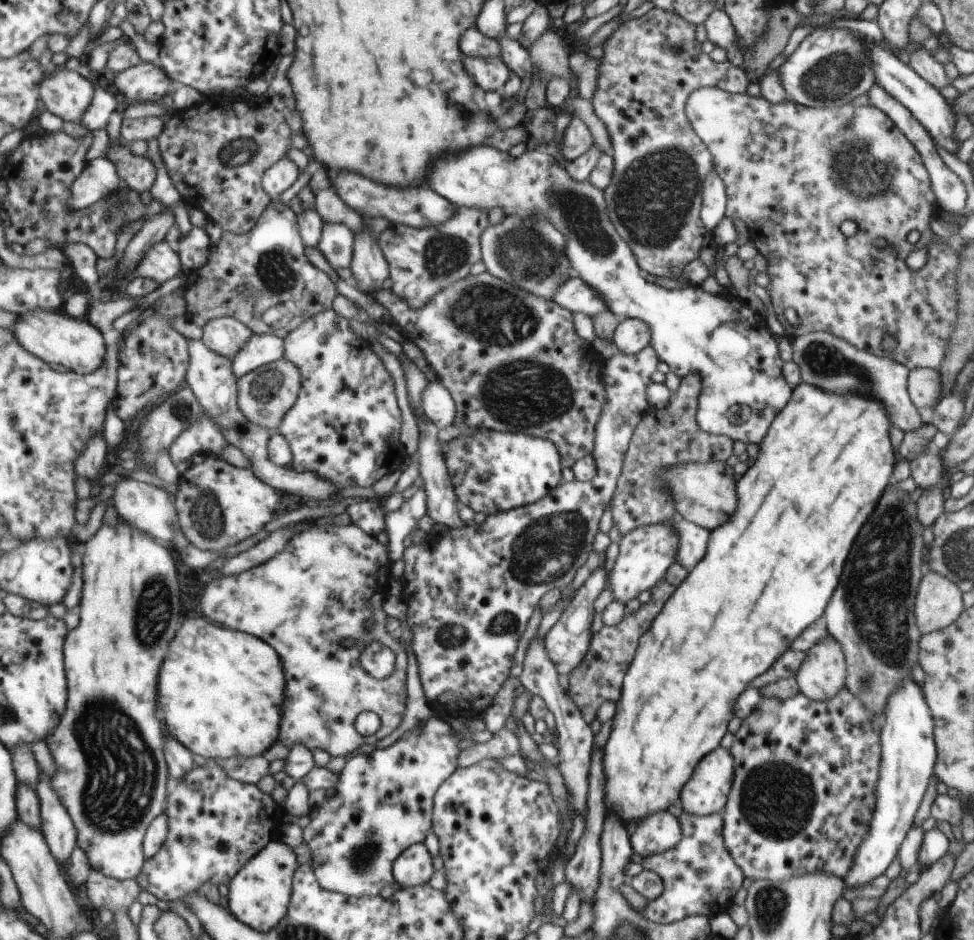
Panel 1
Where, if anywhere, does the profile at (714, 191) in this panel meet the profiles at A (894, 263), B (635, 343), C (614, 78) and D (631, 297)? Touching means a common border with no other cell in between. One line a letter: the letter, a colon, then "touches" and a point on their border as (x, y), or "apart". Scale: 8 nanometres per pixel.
A: touches (723, 189)
B: apart
C: touches (700, 203)
D: apart

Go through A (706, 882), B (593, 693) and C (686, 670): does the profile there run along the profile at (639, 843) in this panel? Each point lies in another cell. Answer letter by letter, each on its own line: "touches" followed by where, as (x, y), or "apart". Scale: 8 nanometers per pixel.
A: touches (670, 847)
B: apart
C: touches (646, 816)

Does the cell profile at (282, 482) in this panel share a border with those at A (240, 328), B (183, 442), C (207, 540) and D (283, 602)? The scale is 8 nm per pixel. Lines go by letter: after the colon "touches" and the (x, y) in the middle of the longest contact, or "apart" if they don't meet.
A: touches (216, 351)
B: touches (218, 426)
C: touches (265, 481)
D: apart

